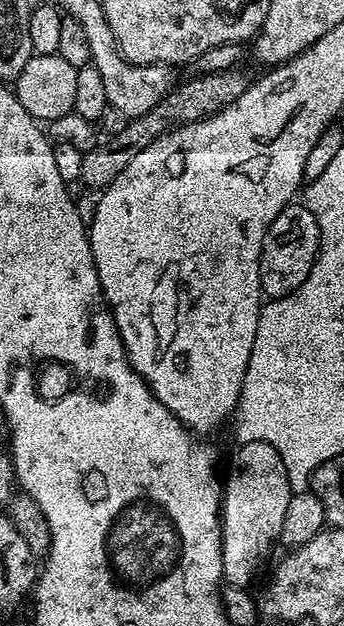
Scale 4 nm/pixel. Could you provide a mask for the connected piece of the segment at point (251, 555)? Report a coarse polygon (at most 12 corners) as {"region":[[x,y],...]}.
{"region":[[267,441],[240,445],[222,493],[221,568],[244,588],[293,493]]}

